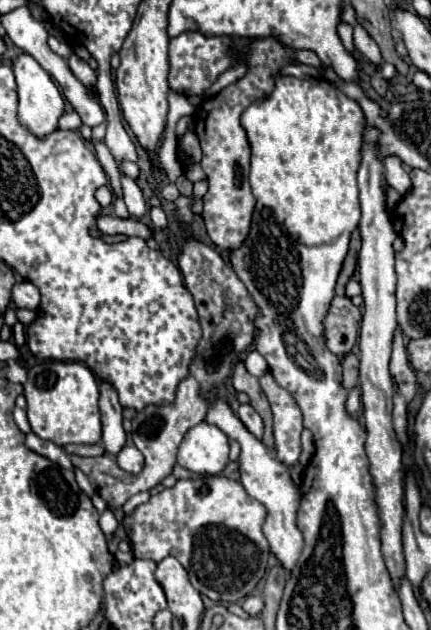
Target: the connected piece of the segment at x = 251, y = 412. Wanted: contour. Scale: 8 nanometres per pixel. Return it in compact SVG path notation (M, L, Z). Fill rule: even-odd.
M241 405L239 411L237 411L237 415L239 415L239 419L243 421L243 425L245 425L257 439L263 437L263 419L261 419L261 415L259 415L251 405Z

